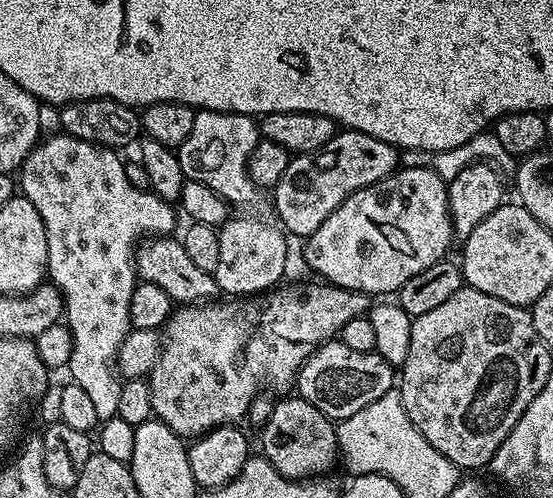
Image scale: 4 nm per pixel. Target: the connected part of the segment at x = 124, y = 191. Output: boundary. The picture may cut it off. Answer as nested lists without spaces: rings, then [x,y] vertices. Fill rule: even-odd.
[[[46,135],[21,163],[19,192],[28,198],[35,210],[39,210],[39,218],[43,218],[47,230],[47,276],[61,291],[65,303],[63,323],[71,330],[73,339],[68,375],[73,375],[70,376],[72,383],[89,395],[104,422],[119,410],[119,390],[123,380],[117,370],[117,355],[119,346],[123,346],[123,338],[127,338],[131,330],[131,294],[139,283],[135,249],[146,237],[169,236],[177,224],[178,213],[170,201],[149,188],[131,186],[125,173],[126,161],[120,160],[114,149],[75,136],[56,135]]]

